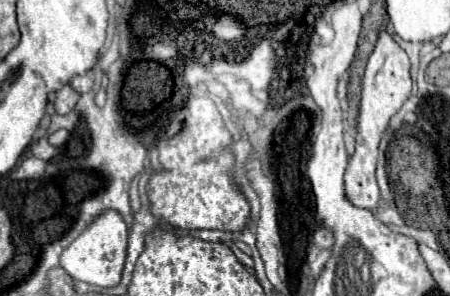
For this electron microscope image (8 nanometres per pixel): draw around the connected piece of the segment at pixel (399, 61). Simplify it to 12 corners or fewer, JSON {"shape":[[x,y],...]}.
{"shape":[[381,31],[361,83],[347,199],[373,211],[379,141],[411,95],[409,57]]}

